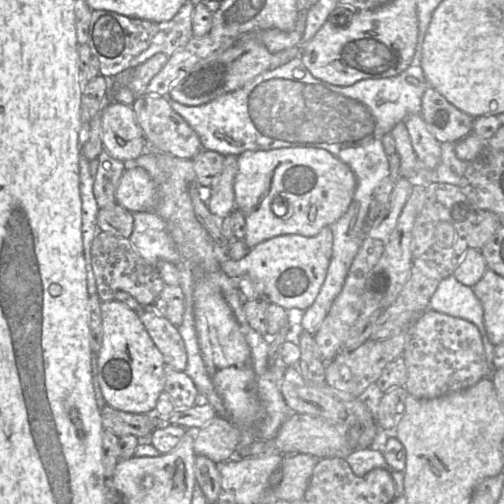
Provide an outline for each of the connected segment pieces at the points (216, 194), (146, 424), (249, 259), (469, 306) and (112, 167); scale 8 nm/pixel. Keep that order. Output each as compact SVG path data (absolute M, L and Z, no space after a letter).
M225 156L223 170L217 181L206 191L206 204L211 214L224 218L236 208L234 178L237 173L237 156Z
M105 405L101 410L102 425L105 431L116 436L136 436L138 439L147 439L156 429L157 416L162 416L154 410L149 414L135 414L116 410Z
M323 228L312 237L282 235L263 241L248 251L240 260L226 258L220 261L222 270L233 279L249 275L260 281L265 299L285 310L296 308L305 311L316 300L326 279L333 254L333 233Z
M453 276L443 279L432 295L428 309L474 324L482 338L486 359L491 367L494 345L487 338L483 320L483 308L472 287L461 284Z
M102 152L98 158L98 169L94 176L93 192L99 209L116 202L116 189L127 168L127 163Z

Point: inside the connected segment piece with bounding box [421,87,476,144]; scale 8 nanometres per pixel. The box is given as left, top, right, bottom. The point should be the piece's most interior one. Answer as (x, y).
(447, 123)

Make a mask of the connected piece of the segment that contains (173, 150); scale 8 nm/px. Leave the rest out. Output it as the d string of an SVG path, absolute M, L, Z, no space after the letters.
M138 95L131 106L149 149L180 157L181 159L192 159L204 150L197 133L182 116L173 110L167 96Z

